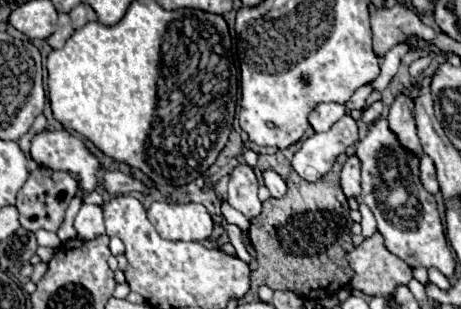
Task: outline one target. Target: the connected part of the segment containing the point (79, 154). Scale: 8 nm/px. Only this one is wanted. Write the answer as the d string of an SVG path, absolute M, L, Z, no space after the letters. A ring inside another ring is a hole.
M64 128L62 130L42 130L38 134L32 136L32 142L30 142L30 156L32 160L38 164L38 166L46 166L50 170L64 170L64 172L70 172L70 174L76 174L78 176L78 186L80 186L80 194L70 202L68 210L66 210L66 218L64 218L64 224L60 226L58 230L58 236L62 242L66 240L72 240L76 236L76 230L72 226L72 220L78 212L78 208L84 204L84 198L88 194L92 194L96 190L96 186L100 184L100 178L98 178L98 172L102 170L102 162L86 148L86 144L72 136L70 132L66 132Z

